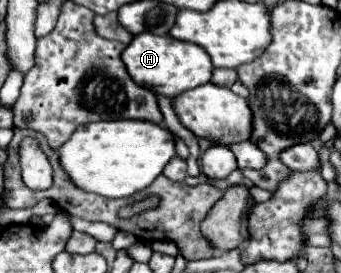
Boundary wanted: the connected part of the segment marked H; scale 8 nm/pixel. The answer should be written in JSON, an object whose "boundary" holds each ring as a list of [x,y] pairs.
{"boundary":[[[151,32],[137,34],[131,40],[131,44],[123,52],[123,62],[127,66],[127,72],[139,86],[161,92],[169,98],[185,92],[185,90],[197,88],[201,84],[207,84],[211,80],[211,72],[213,72],[213,62],[209,58],[209,54],[203,48],[199,48],[197,44],[189,44],[189,42],[177,40],[173,36],[157,36]]]}

